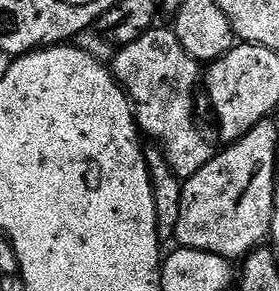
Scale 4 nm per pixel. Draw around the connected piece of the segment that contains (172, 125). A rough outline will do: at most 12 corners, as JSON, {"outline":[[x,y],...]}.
{"outline":[[161,25],[111,70],[179,178],[215,154],[193,120],[199,63]]}

